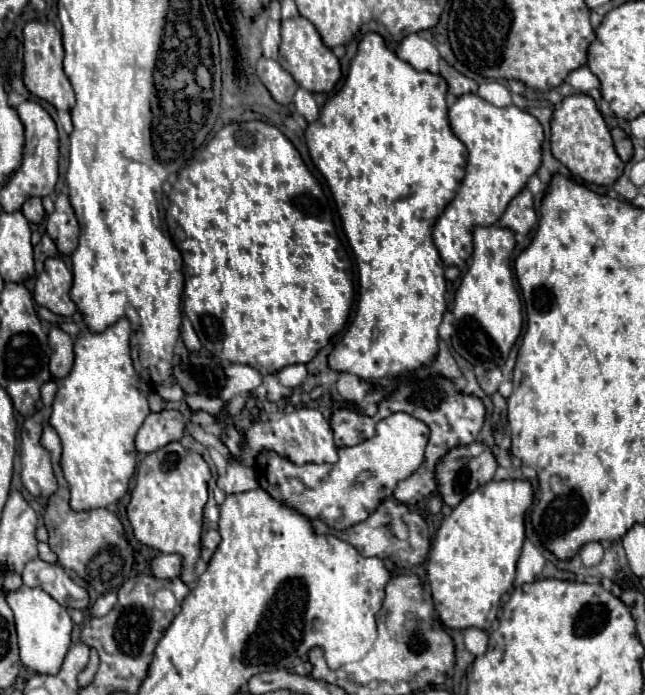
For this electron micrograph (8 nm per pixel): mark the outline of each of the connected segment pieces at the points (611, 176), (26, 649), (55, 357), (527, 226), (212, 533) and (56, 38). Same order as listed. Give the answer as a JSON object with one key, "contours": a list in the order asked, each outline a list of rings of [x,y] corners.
{"contours":[[[[587,94],[565,96],[555,108],[551,118],[551,152],[569,168],[573,176],[597,186],[611,186],[623,174],[625,166],[615,152],[609,128],[595,106],[595,100]]],[[[25,584],[13,592],[5,592],[5,600],[15,616],[15,628],[17,628],[23,666],[27,666],[31,672],[41,672],[41,674],[57,672],[71,644],[73,622],[71,622],[67,608],[63,608],[45,590],[29,588]]],[[[53,326],[49,330],[49,346],[53,350],[49,370],[53,378],[61,378],[69,374],[69,368],[73,366],[73,340],[67,332]]],[[[523,188],[507,206],[503,216],[499,218],[499,226],[511,228],[517,234],[527,234],[537,224],[535,208],[533,208],[533,194],[529,188]]],[[[209,530],[209,532],[203,534],[203,538],[201,538],[201,546],[203,546],[201,558],[203,558],[203,562],[211,560],[211,556],[215,552],[215,548],[219,546],[219,542],[221,542],[221,536],[219,536],[217,530]]],[[[31,20],[23,28],[23,48],[25,48],[25,76],[23,82],[31,94],[41,100],[47,100],[57,110],[71,110],[75,104],[75,94],[71,82],[63,72],[63,44],[61,32],[53,22]]]]}

